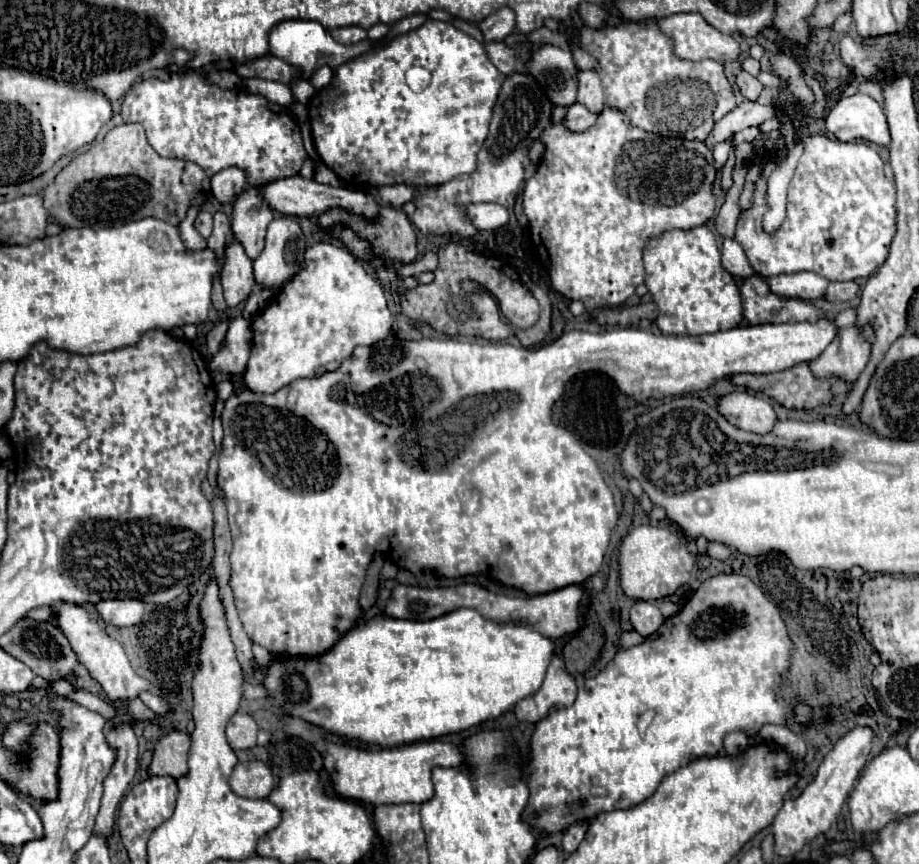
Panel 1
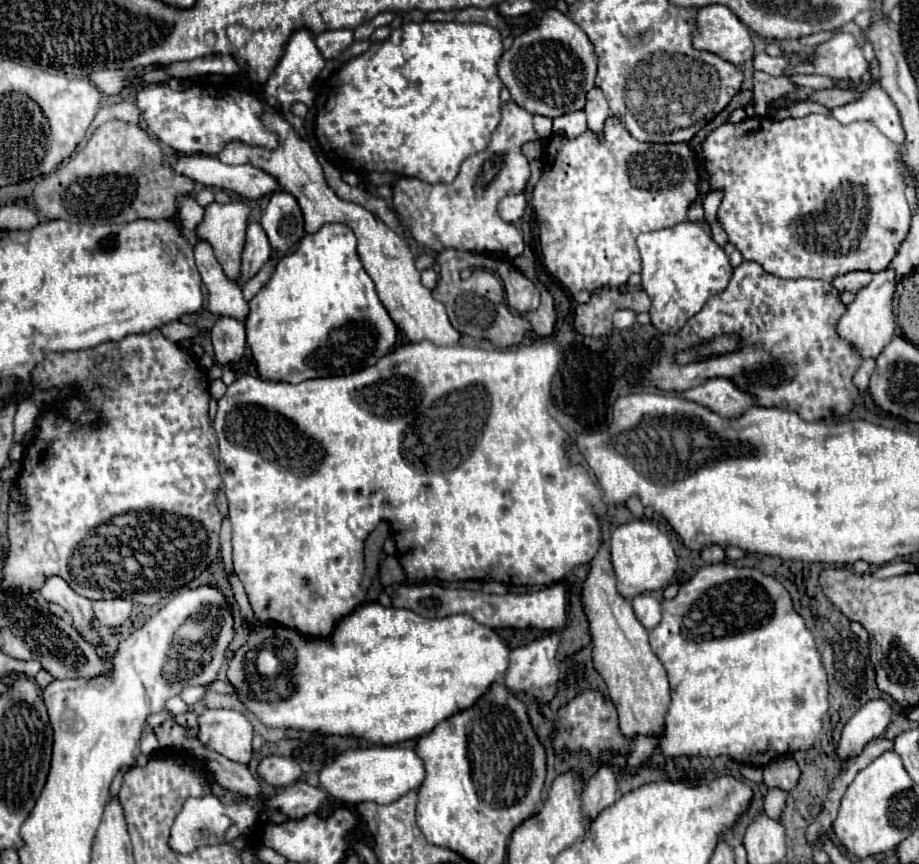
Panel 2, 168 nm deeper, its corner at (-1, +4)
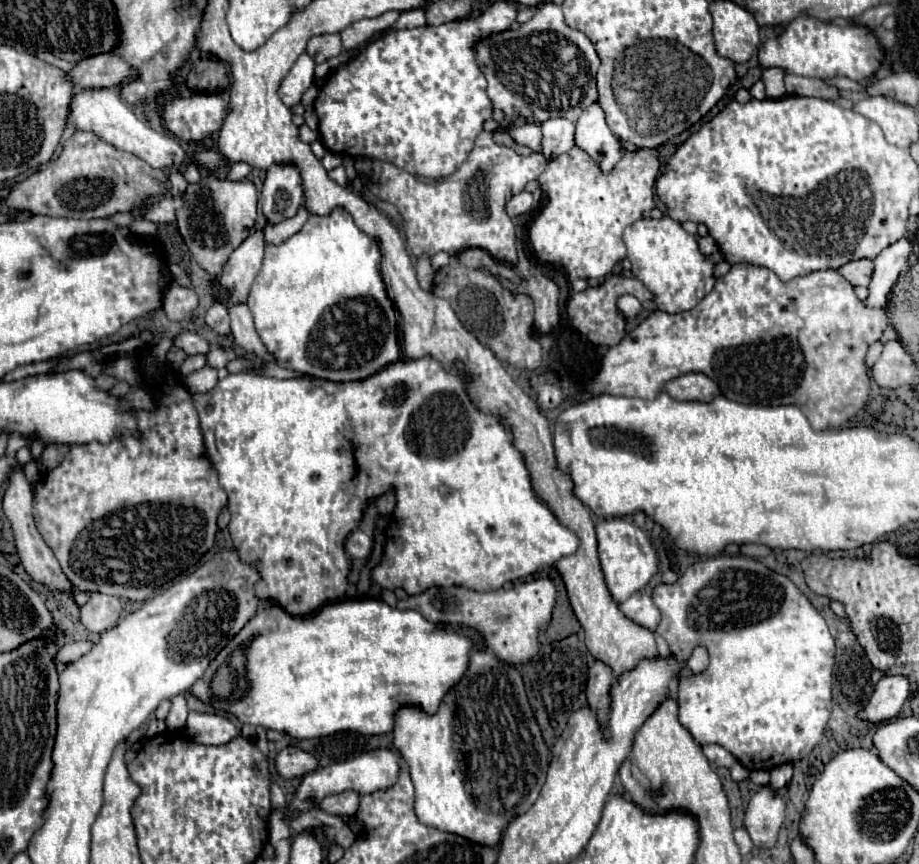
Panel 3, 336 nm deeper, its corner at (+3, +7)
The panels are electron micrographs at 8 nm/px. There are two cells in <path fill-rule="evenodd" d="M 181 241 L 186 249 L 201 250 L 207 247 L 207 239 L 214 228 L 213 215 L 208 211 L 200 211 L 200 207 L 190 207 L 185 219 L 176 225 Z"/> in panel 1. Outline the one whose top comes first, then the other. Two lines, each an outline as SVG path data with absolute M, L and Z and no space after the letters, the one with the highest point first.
M190 207L189 211L186 212L185 219L176 225L183 245L189 250L201 250L207 247L207 239L203 238L194 228L194 221L199 212L200 207Z
M200 211L194 221L194 228L205 239L209 239L214 228L213 215L208 211Z

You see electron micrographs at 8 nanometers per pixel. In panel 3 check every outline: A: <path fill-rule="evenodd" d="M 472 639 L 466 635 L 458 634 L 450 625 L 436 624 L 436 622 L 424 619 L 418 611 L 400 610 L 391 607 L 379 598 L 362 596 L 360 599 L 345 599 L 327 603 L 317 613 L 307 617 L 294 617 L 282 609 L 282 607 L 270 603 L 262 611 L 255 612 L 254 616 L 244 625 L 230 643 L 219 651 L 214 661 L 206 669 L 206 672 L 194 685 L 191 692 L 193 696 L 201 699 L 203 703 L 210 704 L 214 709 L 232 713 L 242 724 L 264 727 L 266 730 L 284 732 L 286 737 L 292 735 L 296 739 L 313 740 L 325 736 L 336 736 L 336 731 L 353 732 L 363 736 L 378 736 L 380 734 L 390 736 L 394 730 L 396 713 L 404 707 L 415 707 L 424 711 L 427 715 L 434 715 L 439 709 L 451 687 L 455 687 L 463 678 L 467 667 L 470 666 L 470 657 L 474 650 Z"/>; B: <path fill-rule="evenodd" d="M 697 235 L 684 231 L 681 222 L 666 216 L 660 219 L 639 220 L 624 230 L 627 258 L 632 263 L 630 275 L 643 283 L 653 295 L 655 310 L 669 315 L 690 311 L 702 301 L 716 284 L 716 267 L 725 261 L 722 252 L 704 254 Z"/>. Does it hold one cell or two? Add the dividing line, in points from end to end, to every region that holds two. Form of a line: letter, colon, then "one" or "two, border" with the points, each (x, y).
A: one
B: one

